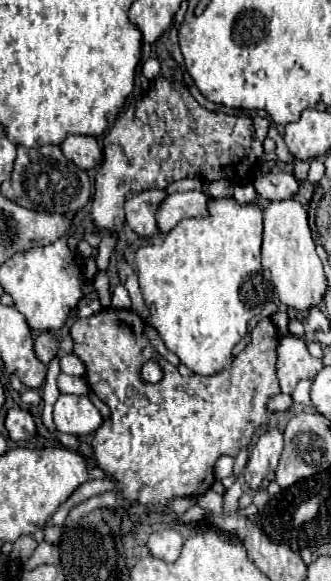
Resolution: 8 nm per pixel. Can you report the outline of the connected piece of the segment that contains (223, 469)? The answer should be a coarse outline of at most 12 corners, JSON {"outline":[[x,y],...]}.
{"outline":[[221,457],[215,463],[215,477],[231,477],[233,459]]}

